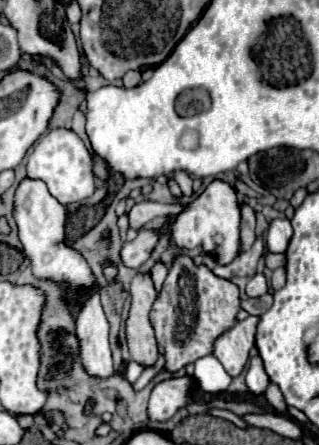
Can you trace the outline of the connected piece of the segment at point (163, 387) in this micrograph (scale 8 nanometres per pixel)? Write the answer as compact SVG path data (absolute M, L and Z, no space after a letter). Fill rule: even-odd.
M176 376L154 386L148 402L148 418L152 422L170 420L182 406L186 406L190 388L192 388L190 376L182 376L182 378Z

